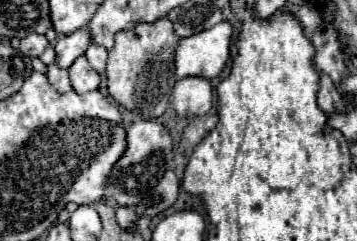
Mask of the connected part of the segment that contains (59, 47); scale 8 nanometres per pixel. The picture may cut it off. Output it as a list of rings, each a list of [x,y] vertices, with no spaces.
[[[82,27],[80,31],[74,31],[72,35],[64,35],[56,43],[56,61],[60,67],[68,69],[76,57],[84,55],[88,45],[92,43],[92,37],[88,35],[88,29]]]

